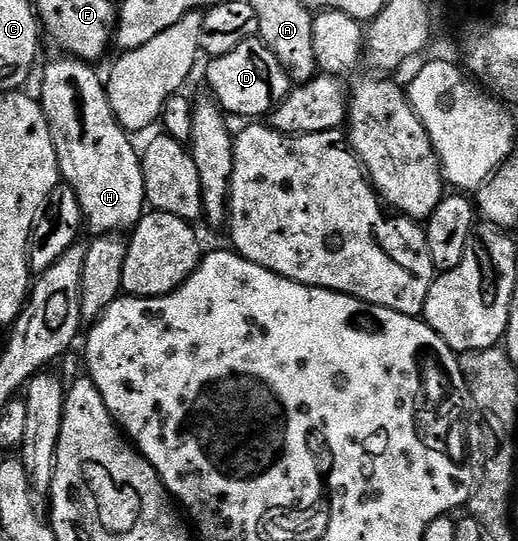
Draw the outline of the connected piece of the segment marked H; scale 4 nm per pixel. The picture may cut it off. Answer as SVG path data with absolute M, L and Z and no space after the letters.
M57 56L57 59L51 61L43 72L39 101L46 122L49 123L54 149L57 150L60 177L77 194L86 231L89 230L90 235L96 237L134 229L145 214L147 191L138 147L133 146L132 137L116 121L106 83L102 75L99 76L92 68L94 67L90 63L75 57Z

